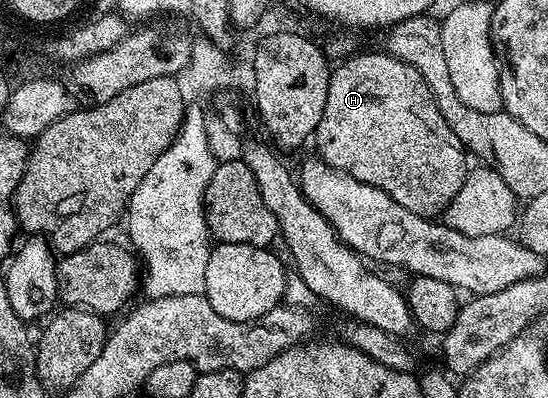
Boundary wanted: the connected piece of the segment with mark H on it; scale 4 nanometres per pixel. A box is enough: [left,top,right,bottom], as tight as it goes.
[314,53,470,219]

